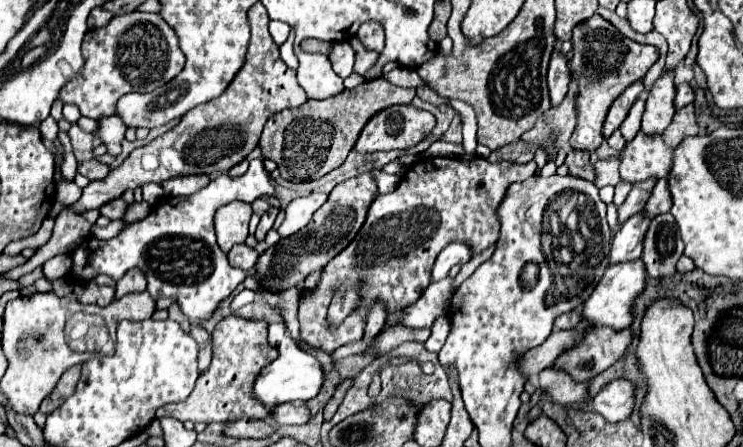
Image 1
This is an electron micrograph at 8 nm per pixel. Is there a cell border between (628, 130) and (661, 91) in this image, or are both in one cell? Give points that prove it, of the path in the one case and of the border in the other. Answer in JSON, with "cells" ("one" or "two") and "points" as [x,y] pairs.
{"cells":"two","points":[[641,132],[641,122],[645,111],[647,97],[646,93]]}

